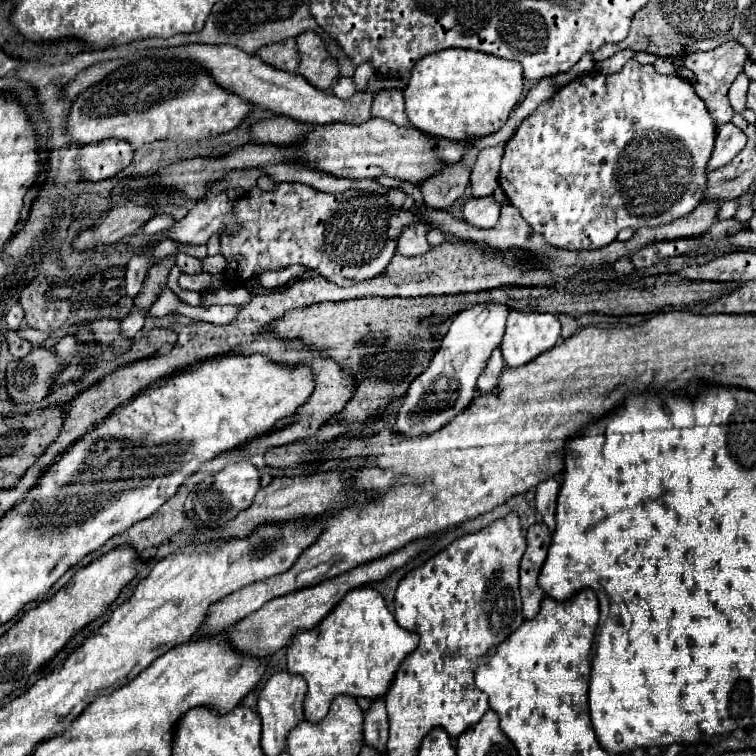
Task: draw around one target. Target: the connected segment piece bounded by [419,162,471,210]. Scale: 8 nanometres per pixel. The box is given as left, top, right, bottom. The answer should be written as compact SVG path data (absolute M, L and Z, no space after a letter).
M457 162L431 180L425 180L419 186L425 204L437 210L445 210L447 206L451 206L459 196L463 196L465 188L469 186L469 174L471 170L463 168L463 164Z

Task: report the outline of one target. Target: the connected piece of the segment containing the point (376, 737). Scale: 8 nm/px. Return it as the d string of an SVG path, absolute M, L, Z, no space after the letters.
M379 698L371 704L369 712L365 712L365 744L375 748L377 752L387 752L387 738L389 738L389 722L385 700Z

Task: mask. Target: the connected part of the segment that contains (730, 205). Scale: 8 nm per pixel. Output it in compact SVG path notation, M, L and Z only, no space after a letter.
M729 200L729 202L723 202L723 204L719 206L719 210L717 210L717 218L719 218L719 220L727 220L727 218L733 218L735 210L737 210L737 200Z

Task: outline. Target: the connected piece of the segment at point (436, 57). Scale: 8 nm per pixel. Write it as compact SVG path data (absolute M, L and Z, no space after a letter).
M441 50L417 60L417 64L411 70L411 78L403 90L403 96L407 118L415 128L435 138L467 140L497 132L507 122L515 104L521 100L521 92L523 92L523 72L519 62L503 60L499 56L489 56L485 52L475 50Z

